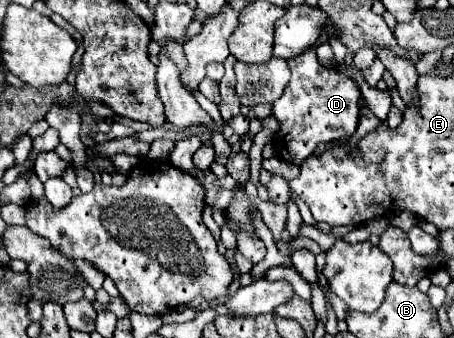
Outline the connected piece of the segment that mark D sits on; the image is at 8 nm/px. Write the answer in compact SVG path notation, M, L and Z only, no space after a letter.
M315 49L287 59L291 79L283 95L273 103L273 115L279 121L279 131L273 137L273 147L281 159L299 165L307 155L315 151L319 143L339 141L343 135L351 135L359 121L359 87L337 67L323 67L317 61Z

